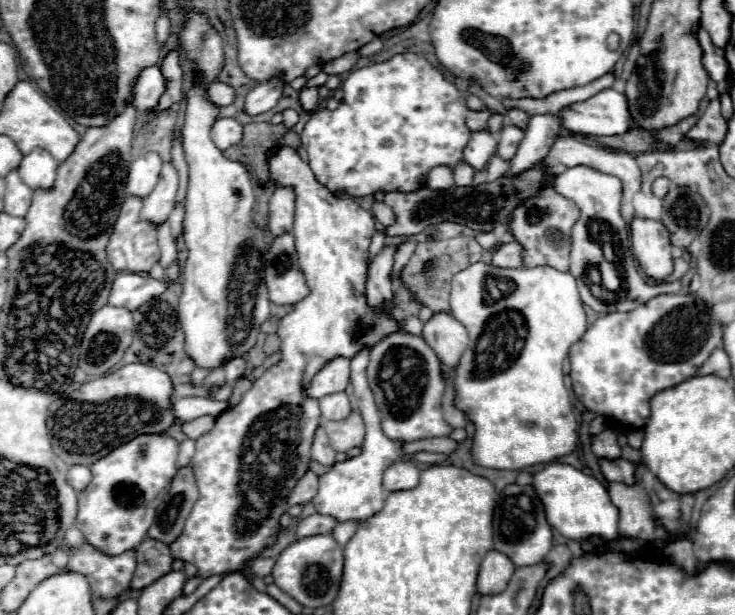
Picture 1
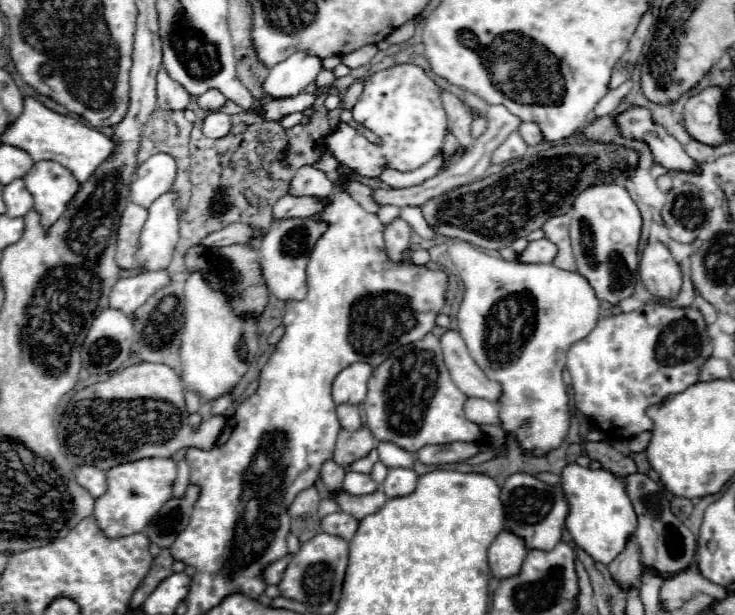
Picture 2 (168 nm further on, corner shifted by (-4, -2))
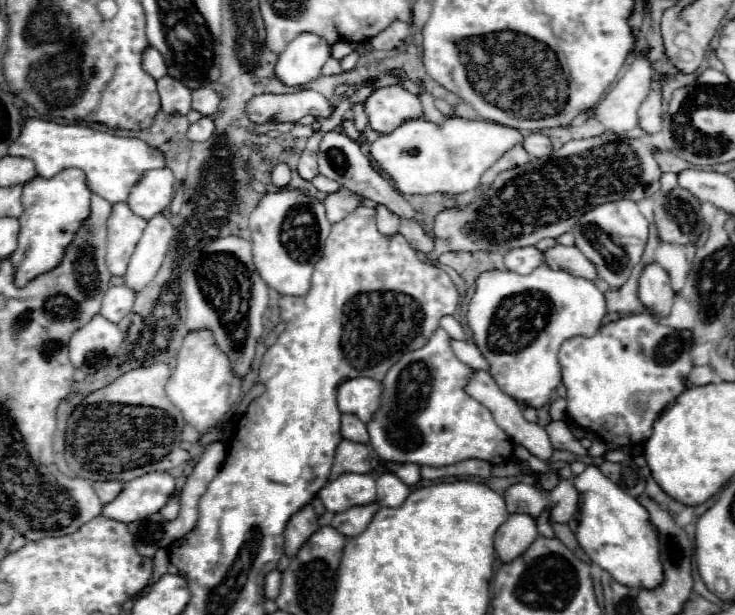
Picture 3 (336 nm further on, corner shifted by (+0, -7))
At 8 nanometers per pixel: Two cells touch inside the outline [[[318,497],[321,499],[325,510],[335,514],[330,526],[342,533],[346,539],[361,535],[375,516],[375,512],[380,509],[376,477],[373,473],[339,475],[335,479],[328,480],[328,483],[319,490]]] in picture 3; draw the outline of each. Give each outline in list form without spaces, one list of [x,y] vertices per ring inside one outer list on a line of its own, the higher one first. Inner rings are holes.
[[[345,473],[328,480],[318,492],[326,511],[343,513],[351,507],[379,503],[376,489],[376,477],[373,473]]]
[[[379,503],[351,507],[348,511],[336,513],[330,526],[342,533],[346,539],[359,536],[368,527],[378,509],[380,509]]]

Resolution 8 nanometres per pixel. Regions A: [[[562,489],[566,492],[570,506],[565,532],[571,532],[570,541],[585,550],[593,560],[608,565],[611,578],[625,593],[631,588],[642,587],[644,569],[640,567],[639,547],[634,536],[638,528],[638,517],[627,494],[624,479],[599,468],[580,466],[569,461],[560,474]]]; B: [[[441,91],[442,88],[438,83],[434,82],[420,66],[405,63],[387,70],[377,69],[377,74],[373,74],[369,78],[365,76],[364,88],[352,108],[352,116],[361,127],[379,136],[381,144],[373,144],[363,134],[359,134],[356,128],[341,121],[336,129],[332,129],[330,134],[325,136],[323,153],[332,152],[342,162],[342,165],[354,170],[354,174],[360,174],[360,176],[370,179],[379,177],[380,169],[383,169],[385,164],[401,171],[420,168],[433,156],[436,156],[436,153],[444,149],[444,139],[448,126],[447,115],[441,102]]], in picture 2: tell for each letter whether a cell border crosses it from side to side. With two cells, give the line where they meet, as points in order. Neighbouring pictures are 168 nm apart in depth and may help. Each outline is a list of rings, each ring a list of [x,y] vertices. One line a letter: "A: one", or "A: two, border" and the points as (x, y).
A: two, border (633, 539), (631, 538), (625, 544), (624, 549), (607, 564)
B: one

